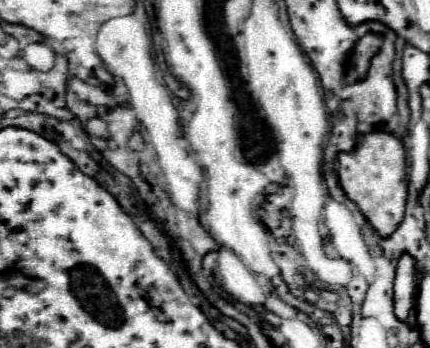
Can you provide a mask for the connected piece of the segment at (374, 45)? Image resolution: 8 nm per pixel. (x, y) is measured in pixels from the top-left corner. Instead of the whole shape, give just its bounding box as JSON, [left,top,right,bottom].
[354,33,382,79]

